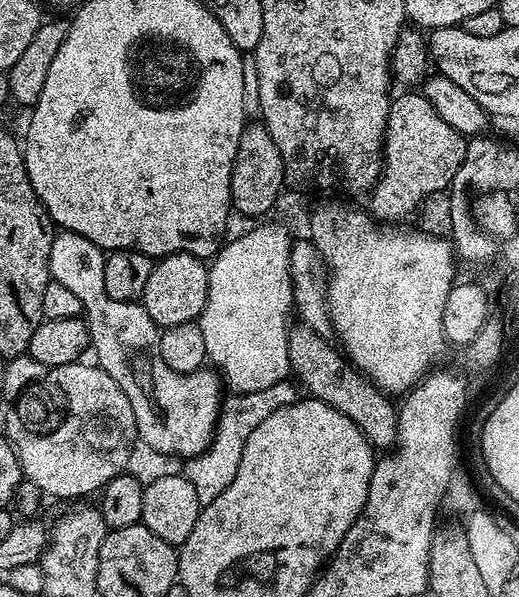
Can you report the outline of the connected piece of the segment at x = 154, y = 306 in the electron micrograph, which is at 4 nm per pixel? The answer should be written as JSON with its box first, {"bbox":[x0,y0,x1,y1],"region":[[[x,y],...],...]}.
{"bbox":[139,252,209,330],"region":[[[176,252],[160,257],[154,263],[139,302],[147,310],[147,314],[151,314],[151,322],[155,322],[158,329],[164,330],[171,326],[194,323],[208,300],[209,270],[206,261],[200,256]]]}

